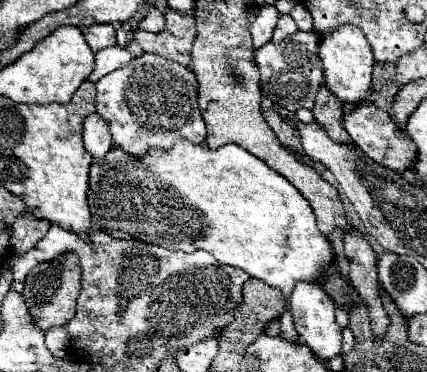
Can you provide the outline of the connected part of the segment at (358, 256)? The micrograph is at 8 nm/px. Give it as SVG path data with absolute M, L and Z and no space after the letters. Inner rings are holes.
M350 230L344 234L344 248L346 248L346 258L350 262L350 274L348 280L356 288L358 296L366 300L370 308L370 320L376 338L380 340L390 324L390 318L382 306L380 300L380 282L376 274L376 254L368 246L368 242L362 238L358 230Z

